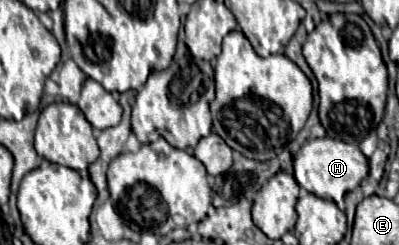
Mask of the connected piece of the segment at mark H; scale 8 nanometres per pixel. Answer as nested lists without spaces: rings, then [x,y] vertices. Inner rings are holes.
[[[320,137],[320,139],[310,139],[306,141],[300,151],[294,157],[294,177],[298,185],[312,195],[342,203],[344,195],[352,191],[354,187],[360,185],[360,181],[368,175],[368,159],[362,155],[358,145],[344,143],[340,139],[330,139],[330,137]]]

